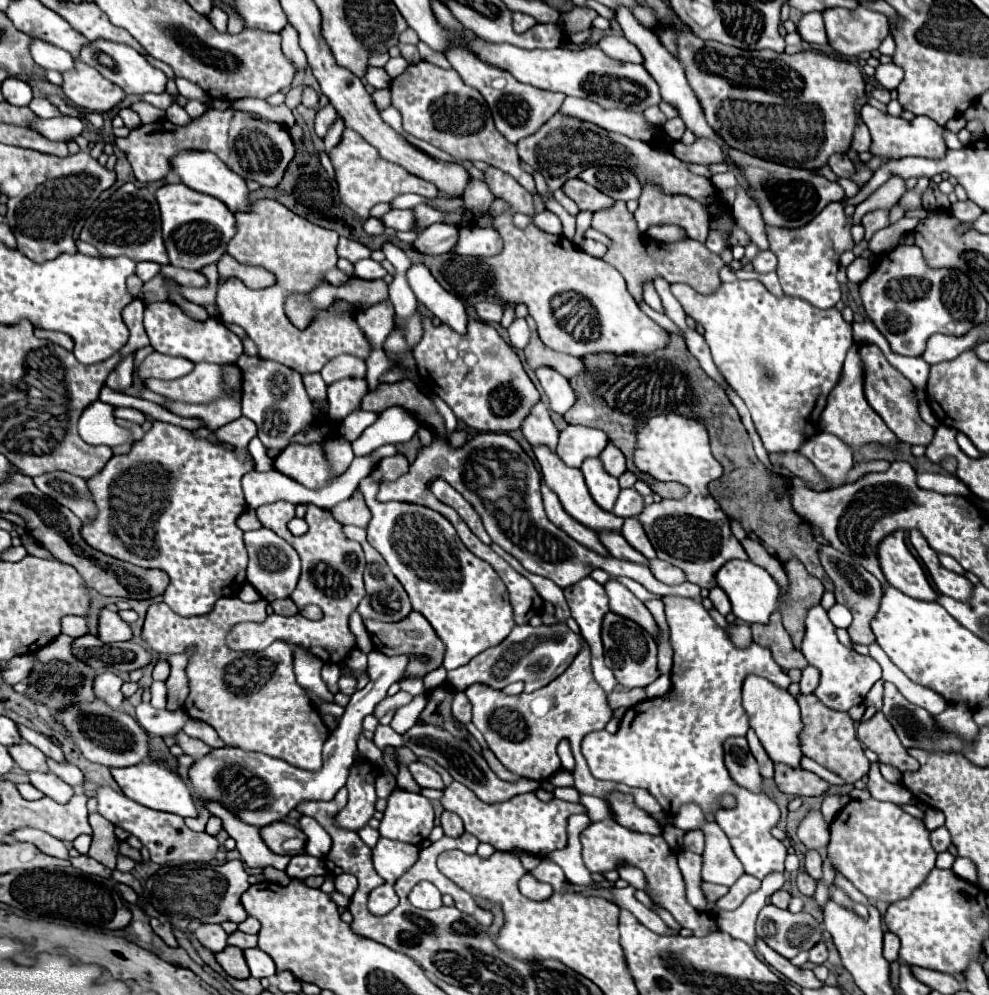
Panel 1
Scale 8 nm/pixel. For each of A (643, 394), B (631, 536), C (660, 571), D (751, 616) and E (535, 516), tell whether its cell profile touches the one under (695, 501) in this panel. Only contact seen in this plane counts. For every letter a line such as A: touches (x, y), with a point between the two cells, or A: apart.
A: touches (718, 503)
B: touches (646, 536)
C: touches (674, 565)
D: touches (724, 564)
E: touches (694, 583)

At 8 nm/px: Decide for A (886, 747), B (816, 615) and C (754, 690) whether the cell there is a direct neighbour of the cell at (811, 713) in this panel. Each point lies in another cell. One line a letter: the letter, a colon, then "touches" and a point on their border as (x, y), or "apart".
A: touches (858, 738)
B: touches (826, 705)
C: touches (802, 726)

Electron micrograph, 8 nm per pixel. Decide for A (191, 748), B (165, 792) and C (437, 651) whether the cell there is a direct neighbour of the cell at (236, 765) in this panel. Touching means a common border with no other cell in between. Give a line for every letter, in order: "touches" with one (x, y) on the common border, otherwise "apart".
A: touches (204, 755)
B: touches (190, 789)
C: touches (394, 655)

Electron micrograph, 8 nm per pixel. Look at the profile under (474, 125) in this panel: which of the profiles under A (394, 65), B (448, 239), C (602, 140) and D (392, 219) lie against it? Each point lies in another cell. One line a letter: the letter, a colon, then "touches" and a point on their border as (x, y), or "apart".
A: touches (401, 73)
B: apart
C: touches (518, 153)
D: apart

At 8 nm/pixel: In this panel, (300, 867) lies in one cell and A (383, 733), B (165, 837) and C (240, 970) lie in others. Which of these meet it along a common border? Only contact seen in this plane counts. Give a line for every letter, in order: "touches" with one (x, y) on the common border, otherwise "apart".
A: apart
B: apart
C: apart

